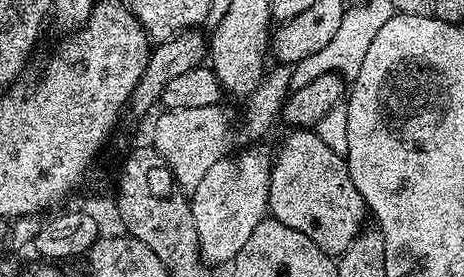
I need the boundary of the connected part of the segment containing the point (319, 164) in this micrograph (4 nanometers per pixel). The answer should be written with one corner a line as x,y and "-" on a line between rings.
293,129
290,134
290,137
282,143
281,150
276,150
271,171
269,213
272,220
287,223
287,227
295,227
295,231
303,231
303,235
310,237
327,254
345,253
367,221
365,200
363,195
359,195
351,179
346,158
331,151
313,129

